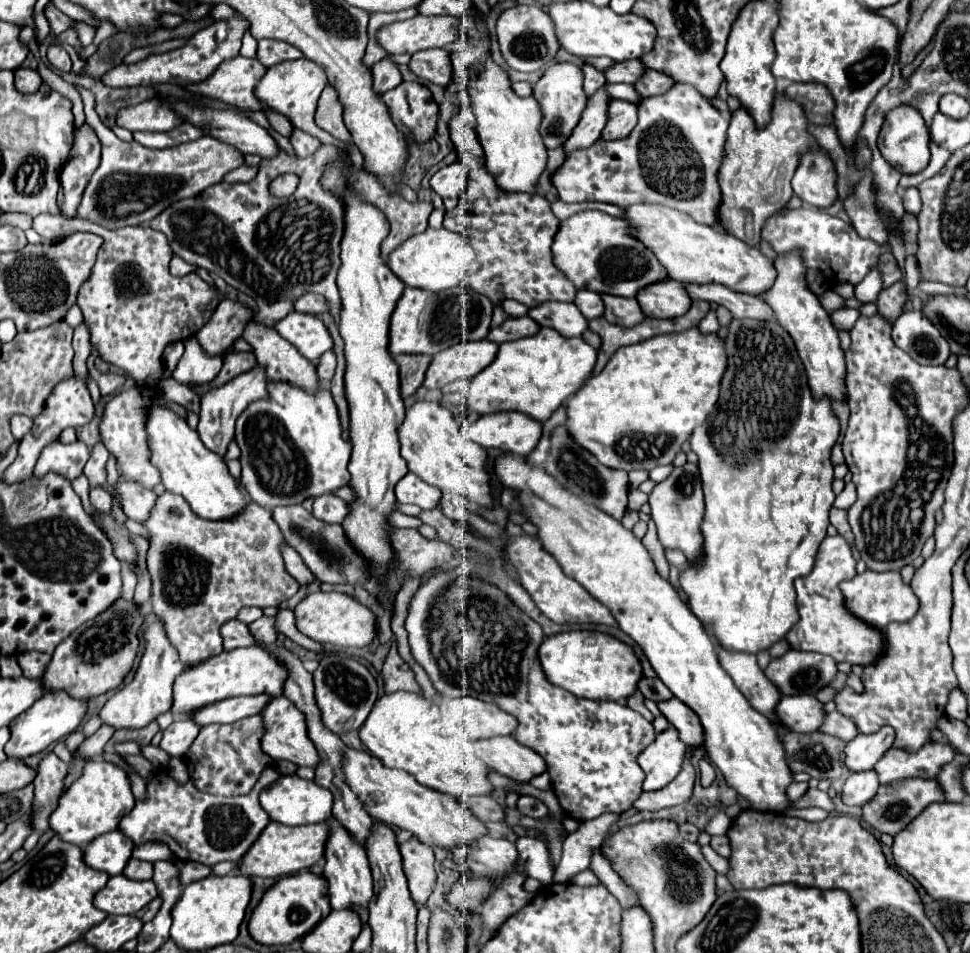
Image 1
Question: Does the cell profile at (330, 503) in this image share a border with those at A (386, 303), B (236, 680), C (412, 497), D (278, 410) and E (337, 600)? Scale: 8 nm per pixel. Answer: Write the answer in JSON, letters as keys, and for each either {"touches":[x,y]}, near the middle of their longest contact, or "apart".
{"A":{"touches":[347,515]},"B":"apart","C":"apart","D":{"touches":[323,495]},"E":"apart"}

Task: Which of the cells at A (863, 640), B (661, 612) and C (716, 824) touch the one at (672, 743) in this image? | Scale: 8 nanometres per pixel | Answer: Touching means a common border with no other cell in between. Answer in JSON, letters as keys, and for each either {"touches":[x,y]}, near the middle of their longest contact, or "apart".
{"A":"apart","B":"apart","C":"apart"}

